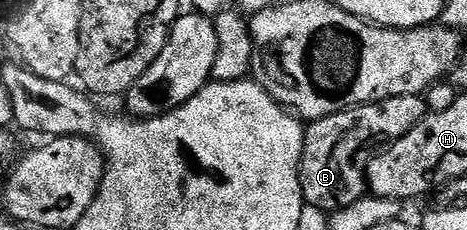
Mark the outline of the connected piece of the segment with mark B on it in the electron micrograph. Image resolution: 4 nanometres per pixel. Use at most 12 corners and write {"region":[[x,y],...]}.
{"region":[[419,94],[307,123],[305,203],[365,197],[368,159],[429,113]]}

